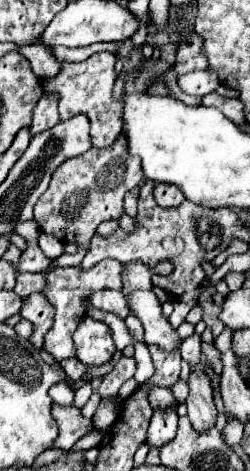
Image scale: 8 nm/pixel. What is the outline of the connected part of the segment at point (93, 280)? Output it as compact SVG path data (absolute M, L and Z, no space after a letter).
M103 259L101 263L97 263L93 269L83 271L81 266L74 267L55 267L50 270L47 275L47 285L43 289L43 293L49 297L49 301L55 307L55 321L53 327L47 331L47 335L43 337L43 349L55 359L55 361L63 361L69 357L75 357L75 345L71 341L73 331L77 329L79 321L85 317L85 309L81 307L81 299L89 297L91 291L97 289L123 289L123 263L113 261L113 259Z

